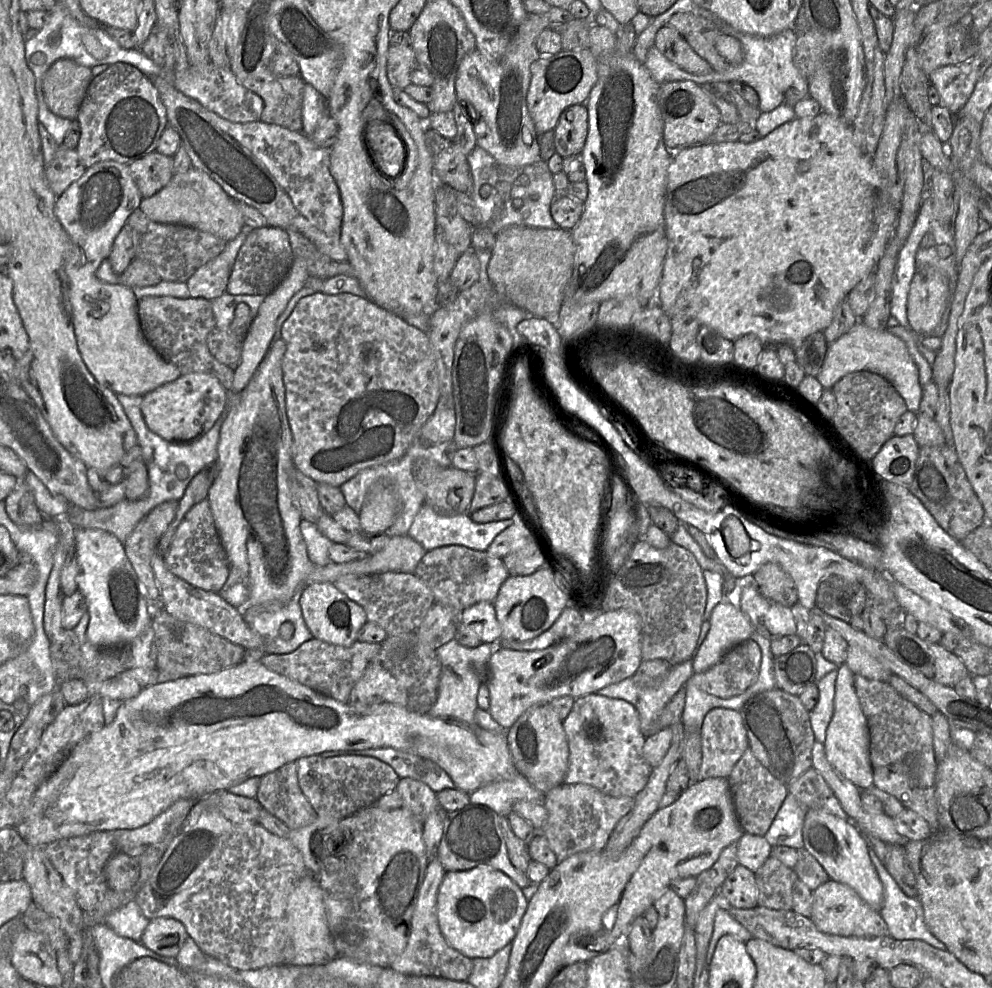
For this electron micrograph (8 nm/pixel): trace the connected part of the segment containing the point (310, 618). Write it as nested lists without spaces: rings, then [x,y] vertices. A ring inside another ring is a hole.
[[[312,583],[300,590],[299,604],[305,624],[313,637],[329,644],[349,647],[368,621],[364,609],[340,592],[333,583]]]

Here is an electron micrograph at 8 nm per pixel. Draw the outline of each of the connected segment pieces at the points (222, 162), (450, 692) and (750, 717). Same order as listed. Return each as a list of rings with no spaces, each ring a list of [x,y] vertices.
[[[162,76],[151,79],[165,106],[168,125],[179,133],[181,146],[190,158],[191,167],[210,176],[237,202],[256,209],[265,217],[267,226],[296,231],[332,260],[349,264],[340,240],[343,206],[339,188],[330,171],[331,149],[319,147],[304,133],[291,131],[280,125],[260,121],[230,122],[177,91]]]
[[[453,638],[436,649],[442,664],[442,673],[436,703],[427,714],[436,718],[478,724],[475,713],[478,709],[477,694],[482,682],[473,670],[473,664],[475,662],[488,663],[490,656],[500,648],[499,642],[481,643],[475,648],[468,648],[462,646]]]
[[[776,687],[753,695],[739,712],[754,756],[775,778],[788,785],[813,767],[815,737],[809,711],[799,696]]]

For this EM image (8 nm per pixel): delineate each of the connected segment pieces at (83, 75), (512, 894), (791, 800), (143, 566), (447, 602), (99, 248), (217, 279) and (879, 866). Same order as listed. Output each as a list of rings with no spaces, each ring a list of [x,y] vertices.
[[[72,59],[55,61],[43,78],[44,99],[56,115],[75,120],[91,80],[91,68]]]
[[[490,867],[446,872],[437,895],[439,928],[448,944],[471,959],[488,958],[513,942],[528,901],[503,872]]]
[[[790,793],[786,796],[764,838],[774,846],[804,848],[803,825],[806,810]]]
[[[165,501],[154,507],[123,542],[125,553],[149,604],[159,602],[159,590],[151,567],[151,558],[159,538],[175,516],[176,506],[176,501]]]
[[[461,545],[443,546],[426,551],[414,574],[430,588],[434,603],[447,606],[458,613],[480,601],[493,603],[500,586],[509,576],[501,558]]]
[[[102,161],[87,168],[84,175],[57,196],[54,212],[70,240],[70,250],[64,262],[69,281],[69,298],[73,313],[74,333],[79,353],[88,370],[104,388],[116,395],[142,397],[161,385],[180,377],[181,372],[165,360],[145,339],[137,313],[138,297],[132,287],[109,284],[96,277],[96,271],[111,253],[114,240],[131,214],[138,209],[142,196],[130,174],[127,164]]]
[[[244,226],[243,230],[233,240],[228,241],[225,249],[214,259],[207,262],[205,265],[200,267],[186,282],[189,289],[190,297],[192,298],[205,298],[208,300],[214,300],[221,297],[227,292],[227,285],[229,278],[232,273],[232,269],[240,251],[244,244],[247,236],[252,230],[256,228],[249,228]]]
[[[871,847],[869,856],[883,885],[884,900],[880,914],[888,927],[889,936],[896,940],[921,940],[947,951],[946,945],[927,928],[920,900],[904,894]]]

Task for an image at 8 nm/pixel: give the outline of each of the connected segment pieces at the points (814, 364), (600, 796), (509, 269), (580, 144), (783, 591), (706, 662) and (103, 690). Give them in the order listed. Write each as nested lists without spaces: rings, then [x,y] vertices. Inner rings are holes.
[[[817,331],[806,337],[800,346],[794,347],[796,362],[806,375],[816,377],[824,362],[827,349],[828,343],[823,331]]]
[[[562,784],[544,795],[548,811],[546,824],[541,834],[547,839],[558,862],[579,852],[601,852],[619,821],[634,806],[634,798],[614,797],[588,784]]]
[[[512,226],[496,235],[487,274],[502,300],[545,318],[556,327],[572,275],[574,255],[575,244],[568,230]]]
[[[585,104],[566,108],[554,128],[556,153],[563,158],[581,155],[588,134],[588,110]]]
[[[776,563],[763,564],[752,575],[752,583],[769,600],[786,607],[793,607],[798,603],[798,593],[794,581]]]
[[[737,591],[726,593],[726,599],[717,604],[709,619],[710,630],[693,658],[694,673],[702,673],[716,665],[734,646],[752,637],[753,625],[737,606]]]
[[[119,675],[105,681],[85,684],[88,697],[91,695],[101,696],[104,722],[107,725],[115,719],[119,707],[125,701],[136,697],[143,689],[133,678]]]

